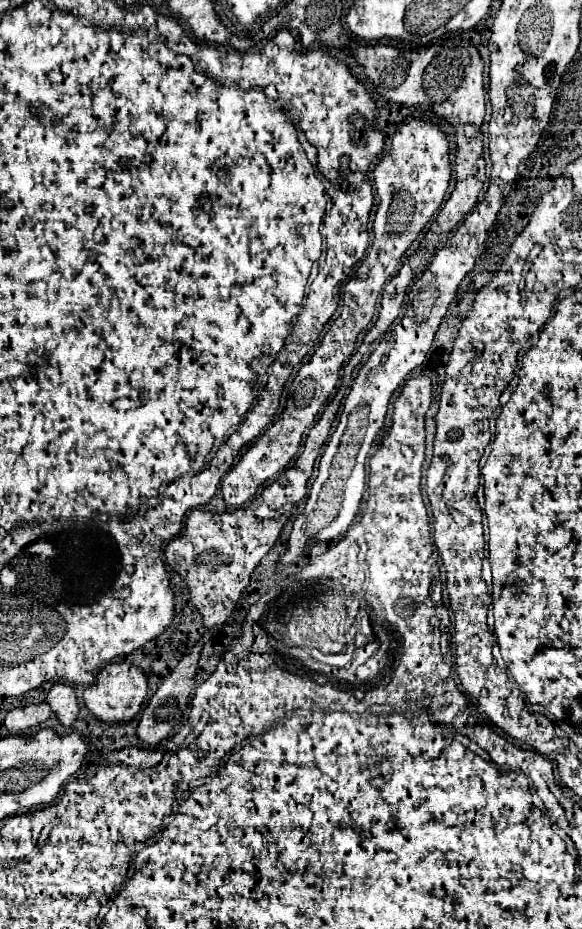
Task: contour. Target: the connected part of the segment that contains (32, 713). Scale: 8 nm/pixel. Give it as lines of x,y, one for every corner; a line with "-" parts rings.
46,703
26,705
8,711
4,725
10,735
24,735
30,733
34,727
40,727
48,717
50,717
50,709

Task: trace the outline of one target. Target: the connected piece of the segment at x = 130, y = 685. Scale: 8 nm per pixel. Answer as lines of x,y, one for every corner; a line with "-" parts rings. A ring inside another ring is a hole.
126,661
110,663
98,673
96,683
84,691
84,703
86,703
88,711
100,723
118,725
118,723
128,723
136,717
136,713
140,711
142,701
146,697
146,691
148,691
148,687
146,687
146,677
142,673
142,669
138,669

